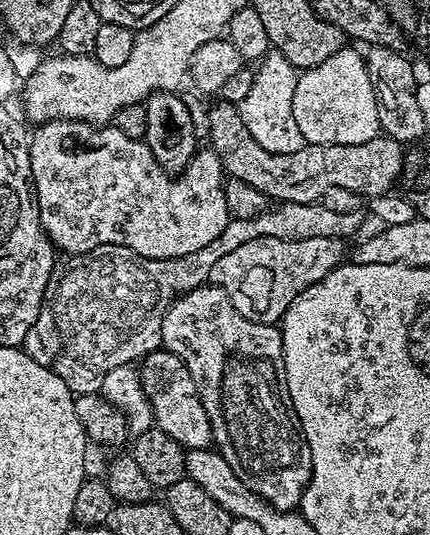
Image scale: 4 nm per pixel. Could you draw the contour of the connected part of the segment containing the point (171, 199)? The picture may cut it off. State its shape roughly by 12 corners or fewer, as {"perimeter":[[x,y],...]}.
{"perimeter":[[77,119],[28,140],[53,248],[173,259],[230,218],[224,167],[173,177]]}

